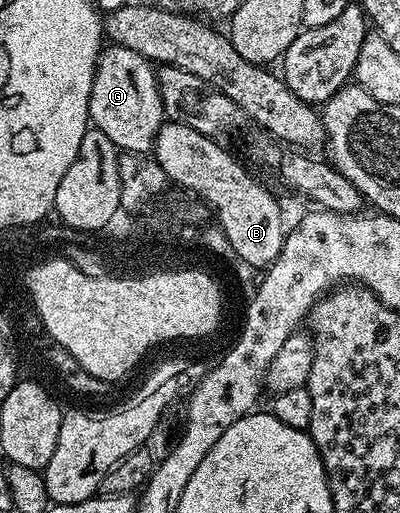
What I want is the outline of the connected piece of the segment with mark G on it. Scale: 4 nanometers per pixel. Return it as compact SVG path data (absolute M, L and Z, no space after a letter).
M116 45L104 46L93 77L93 89L89 93L89 123L90 126L101 129L109 141L123 153L147 153L155 146L157 133L165 122L161 93L159 92L159 76L150 59L134 52L133 49Z

